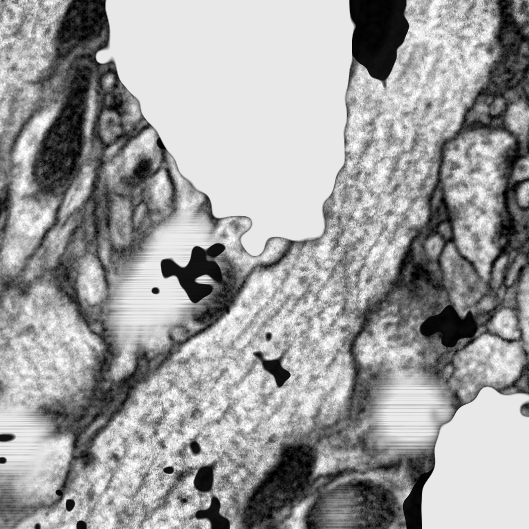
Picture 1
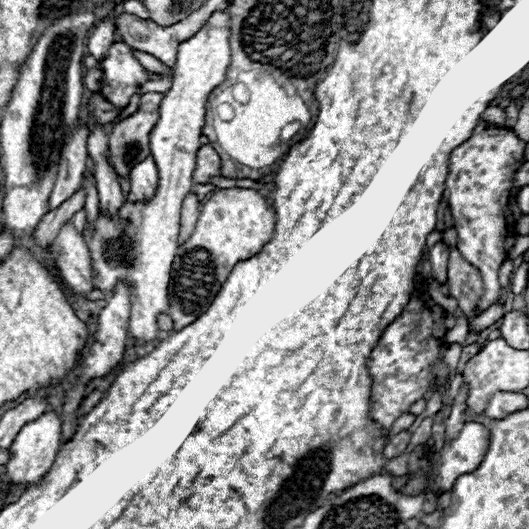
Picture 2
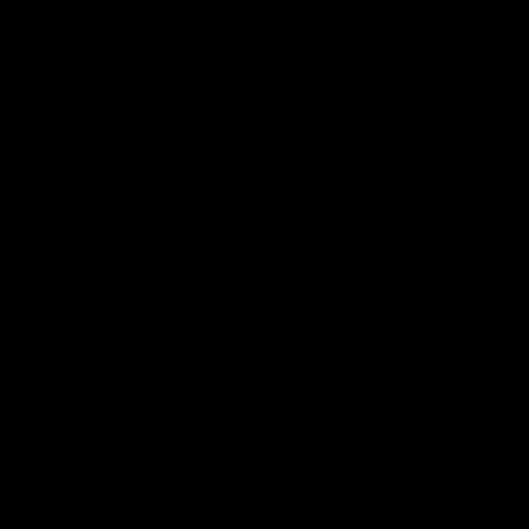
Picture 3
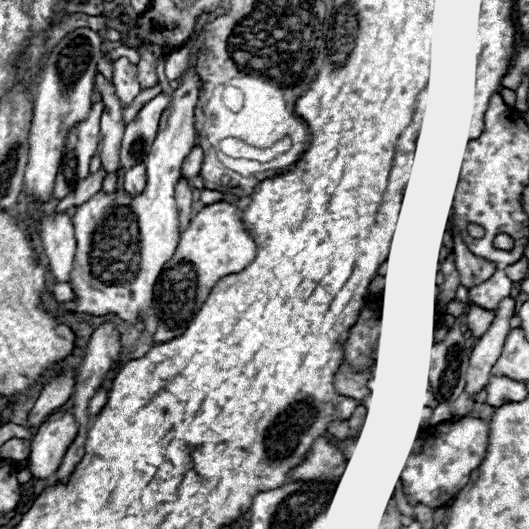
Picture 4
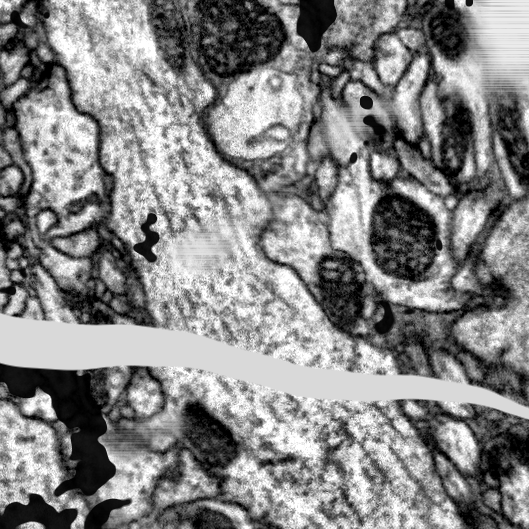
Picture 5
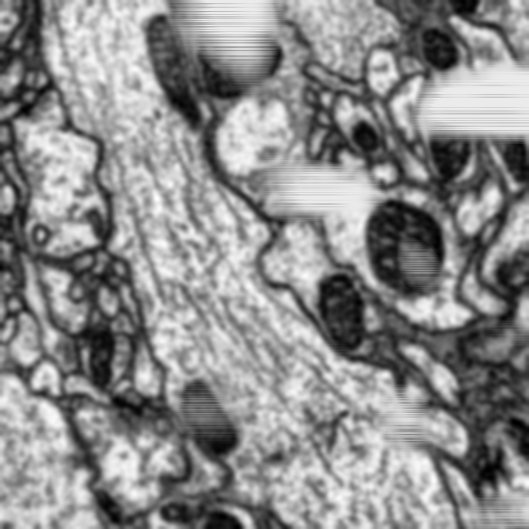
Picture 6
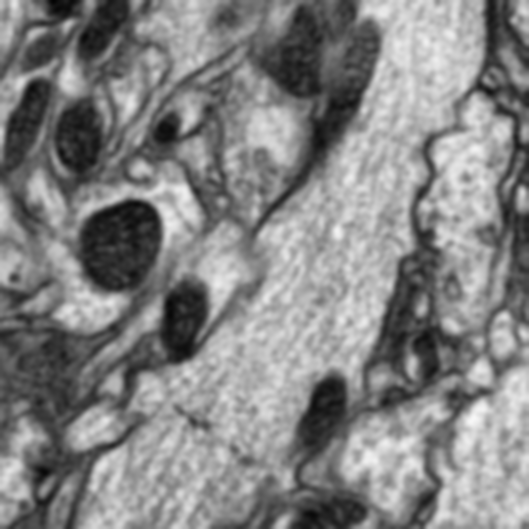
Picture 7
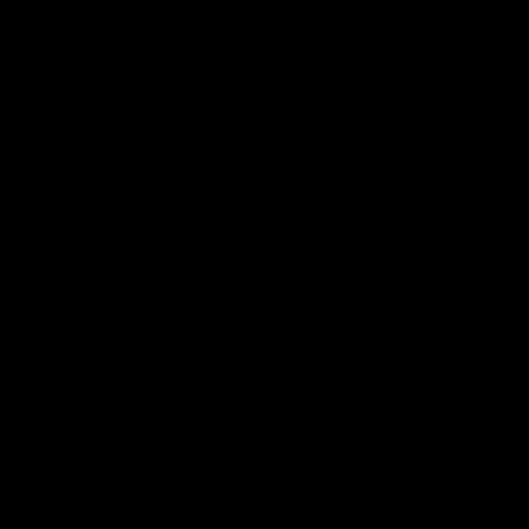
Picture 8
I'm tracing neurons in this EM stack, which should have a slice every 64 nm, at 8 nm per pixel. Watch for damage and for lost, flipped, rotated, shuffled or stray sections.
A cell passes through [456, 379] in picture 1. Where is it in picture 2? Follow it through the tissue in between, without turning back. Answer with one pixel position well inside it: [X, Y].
[499, 368]

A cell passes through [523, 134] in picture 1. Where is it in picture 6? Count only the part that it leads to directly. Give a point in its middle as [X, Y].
[5, 83]

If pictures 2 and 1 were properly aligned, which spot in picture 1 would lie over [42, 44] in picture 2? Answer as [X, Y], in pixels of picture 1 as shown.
[66, 65]

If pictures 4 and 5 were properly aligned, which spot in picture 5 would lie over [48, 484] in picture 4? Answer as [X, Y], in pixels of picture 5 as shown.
[471, 489]

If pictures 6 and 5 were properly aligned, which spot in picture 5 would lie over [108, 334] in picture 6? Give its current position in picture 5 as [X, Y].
[112, 313]

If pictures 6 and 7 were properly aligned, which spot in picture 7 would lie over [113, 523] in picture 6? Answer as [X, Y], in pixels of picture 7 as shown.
[415, 523]

